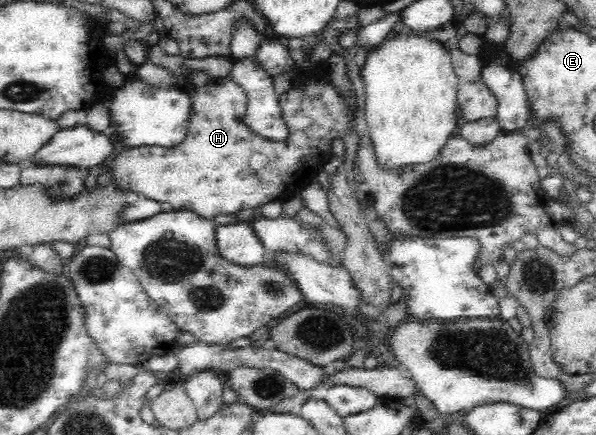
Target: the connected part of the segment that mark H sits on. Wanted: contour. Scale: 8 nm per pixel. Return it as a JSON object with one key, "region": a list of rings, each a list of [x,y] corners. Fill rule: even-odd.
{"region":[[[317,64],[317,68],[311,72],[299,73],[294,77],[292,87],[279,95],[281,113],[288,129],[288,136],[281,141],[257,137],[245,127],[246,96],[242,87],[230,77],[209,78],[205,85],[196,86],[195,91],[189,95],[192,97],[193,111],[189,117],[187,139],[175,149],[159,146],[117,147],[109,157],[109,175],[111,185],[120,191],[135,191],[137,195],[145,195],[145,199],[152,199],[157,203],[167,201],[174,210],[195,212],[199,217],[209,220],[217,215],[233,215],[241,209],[257,209],[277,199],[284,201],[299,193],[323,169],[323,159],[331,152],[333,139],[340,139],[345,128],[353,124],[356,111],[350,111],[343,105],[332,83],[329,83],[322,64]],[[255,155],[261,155],[263,161],[257,161]]]}

